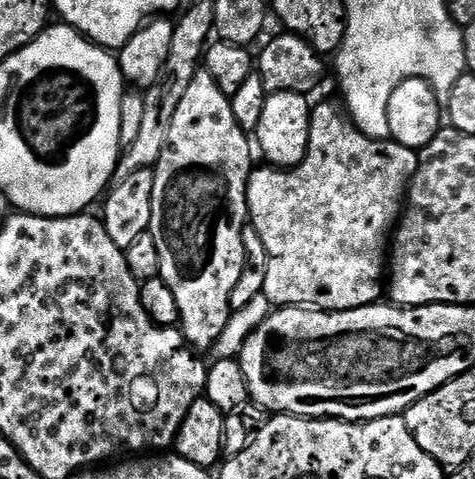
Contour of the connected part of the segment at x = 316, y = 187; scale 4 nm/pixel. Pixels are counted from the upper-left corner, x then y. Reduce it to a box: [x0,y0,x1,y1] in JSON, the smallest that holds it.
[248,100,418,312]

